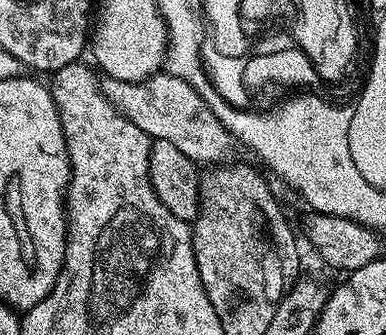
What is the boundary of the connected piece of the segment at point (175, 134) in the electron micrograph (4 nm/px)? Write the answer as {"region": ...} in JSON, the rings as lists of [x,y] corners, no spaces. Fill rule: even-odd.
{"region":[[[160,72],[143,82],[122,82],[104,77],[101,85],[103,95],[119,109],[141,132],[151,139],[169,140],[169,144],[177,144],[180,152],[185,152],[189,160],[196,164],[227,164],[232,161],[231,153],[237,150],[234,136],[221,124],[221,120],[205,104],[201,95],[185,80],[177,76]]]}

